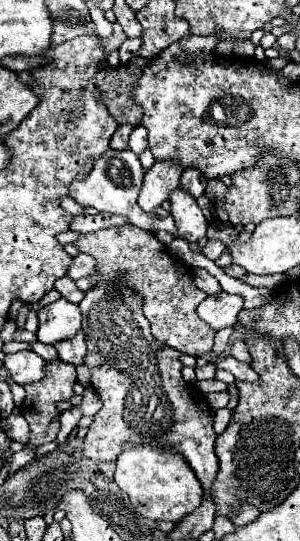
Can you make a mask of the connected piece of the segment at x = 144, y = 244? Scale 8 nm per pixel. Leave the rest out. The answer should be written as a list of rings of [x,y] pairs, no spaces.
[[[126,224],[80,235],[74,245],[96,259],[96,271],[92,273],[94,285],[100,281],[120,281],[134,293],[140,293],[144,299],[144,315],[152,325],[154,339],[194,357],[212,349],[216,333],[196,315],[196,307],[206,299],[206,293],[194,285],[186,263],[178,261],[170,249],[154,237],[154,233]]]

